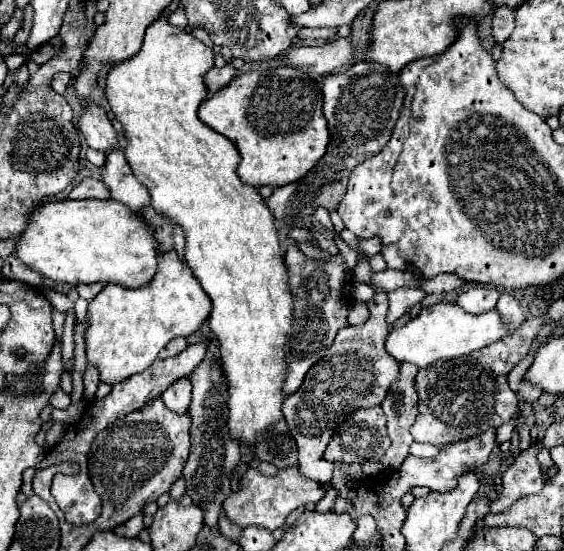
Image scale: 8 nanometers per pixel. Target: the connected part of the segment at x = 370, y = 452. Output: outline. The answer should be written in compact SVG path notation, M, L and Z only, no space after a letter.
M373 406L373 408L361 408L357 412L351 412L347 416L347 420L343 420L337 428L337 432L333 432L333 438L325 450L325 460L329 462L345 462L345 464L365 464L365 462L377 462L383 458L383 454L387 452L387 448L391 446L389 434L387 434L387 420L385 414L381 410L381 406Z

